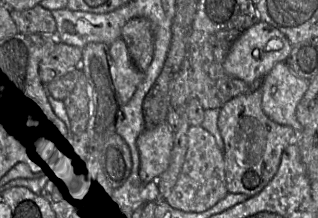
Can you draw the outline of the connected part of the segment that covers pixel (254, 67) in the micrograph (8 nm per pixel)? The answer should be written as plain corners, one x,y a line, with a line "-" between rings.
258,21
246,29
232,44
223,63
224,70
232,77
252,84
264,77
279,62
286,62
292,50
292,45
277,28

